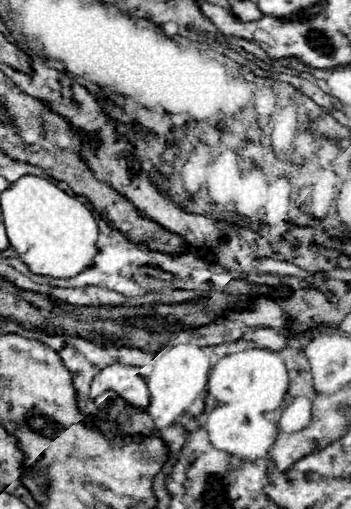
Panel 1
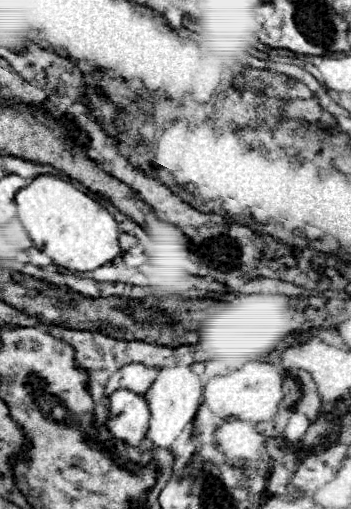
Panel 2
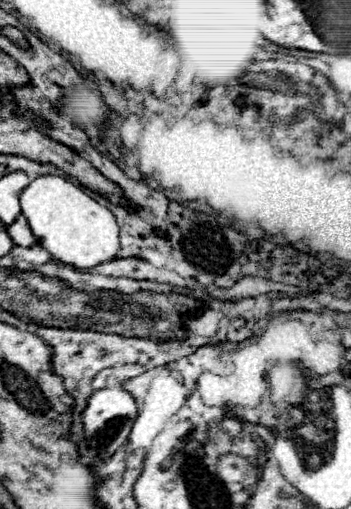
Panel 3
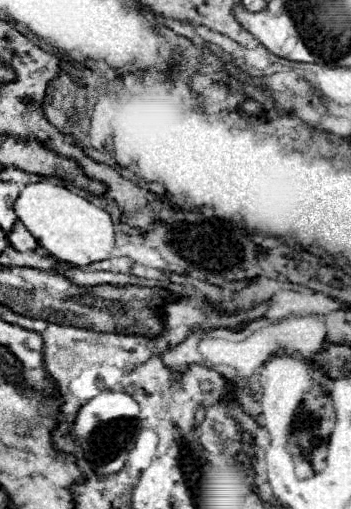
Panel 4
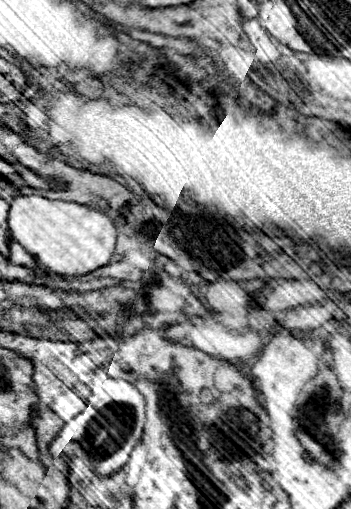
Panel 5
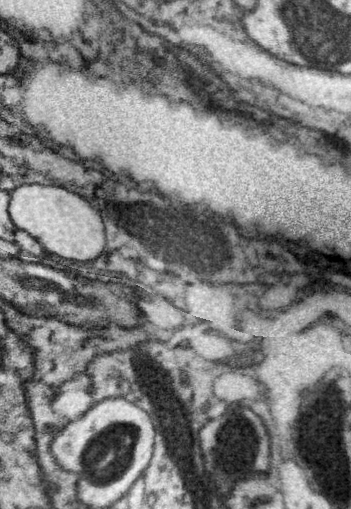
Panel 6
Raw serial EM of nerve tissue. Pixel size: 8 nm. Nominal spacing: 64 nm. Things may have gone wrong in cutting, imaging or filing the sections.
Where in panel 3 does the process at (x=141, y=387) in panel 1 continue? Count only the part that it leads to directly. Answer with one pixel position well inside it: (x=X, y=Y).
(x=109, y=416)

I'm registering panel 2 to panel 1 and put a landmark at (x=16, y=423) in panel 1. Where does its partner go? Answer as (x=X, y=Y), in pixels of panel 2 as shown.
(x=35, y=413)

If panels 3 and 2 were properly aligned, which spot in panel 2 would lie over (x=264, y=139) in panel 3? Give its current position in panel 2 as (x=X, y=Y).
(x=261, y=139)

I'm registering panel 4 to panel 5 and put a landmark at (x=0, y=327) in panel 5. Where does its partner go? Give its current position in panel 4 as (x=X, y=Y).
(x=5, y=307)

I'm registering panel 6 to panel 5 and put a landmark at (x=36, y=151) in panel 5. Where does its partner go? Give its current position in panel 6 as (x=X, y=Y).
(x=37, y=137)

